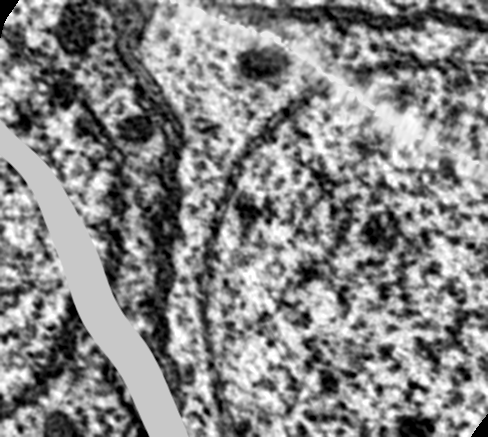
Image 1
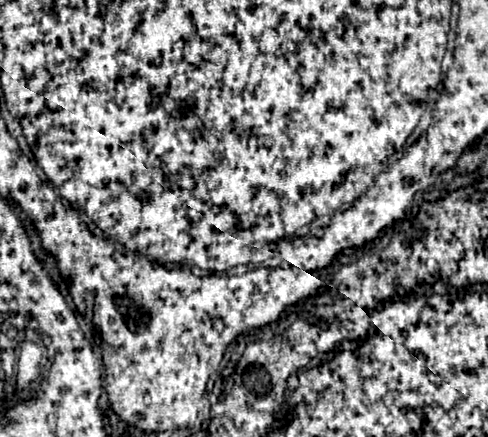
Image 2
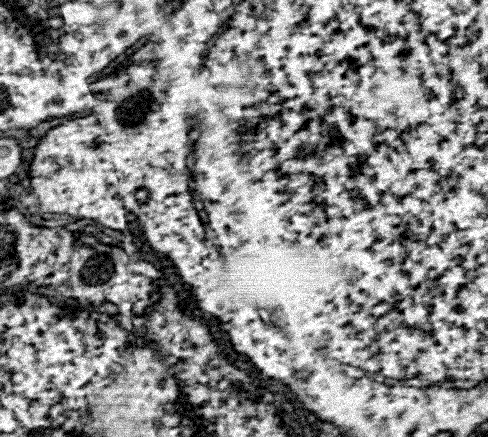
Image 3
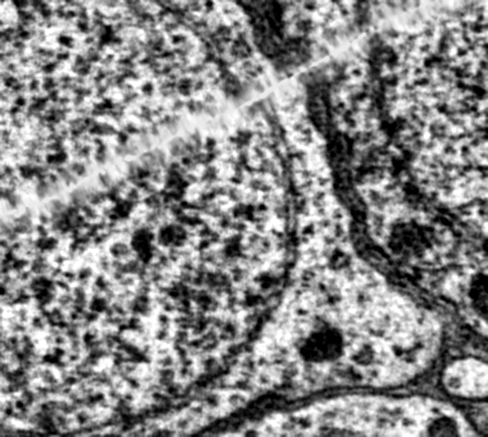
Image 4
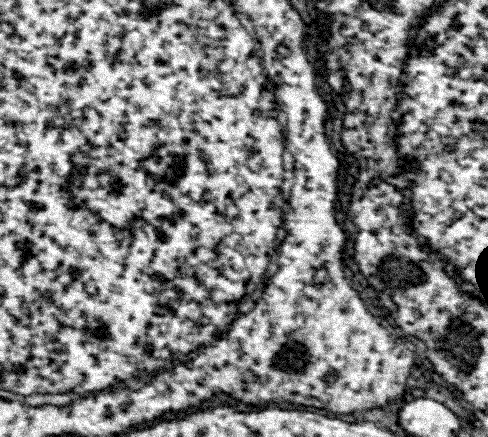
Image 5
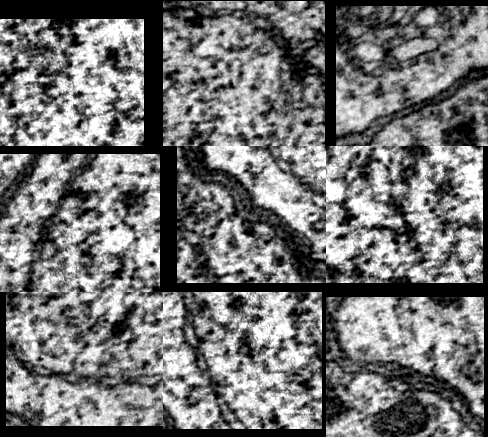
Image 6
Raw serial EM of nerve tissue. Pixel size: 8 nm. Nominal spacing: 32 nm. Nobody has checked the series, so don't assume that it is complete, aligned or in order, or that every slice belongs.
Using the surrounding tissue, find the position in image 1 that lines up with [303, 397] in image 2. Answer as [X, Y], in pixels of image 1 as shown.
[92, 156]

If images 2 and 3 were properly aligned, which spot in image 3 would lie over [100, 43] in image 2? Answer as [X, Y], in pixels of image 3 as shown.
[382, 39]

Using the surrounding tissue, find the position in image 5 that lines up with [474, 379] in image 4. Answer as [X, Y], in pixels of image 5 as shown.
[429, 423]

